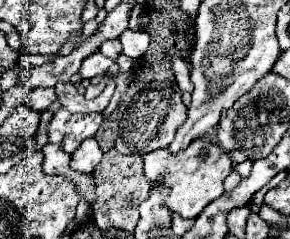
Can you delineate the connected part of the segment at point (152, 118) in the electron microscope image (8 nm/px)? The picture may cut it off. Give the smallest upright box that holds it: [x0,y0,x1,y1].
[115,71,187,155]

